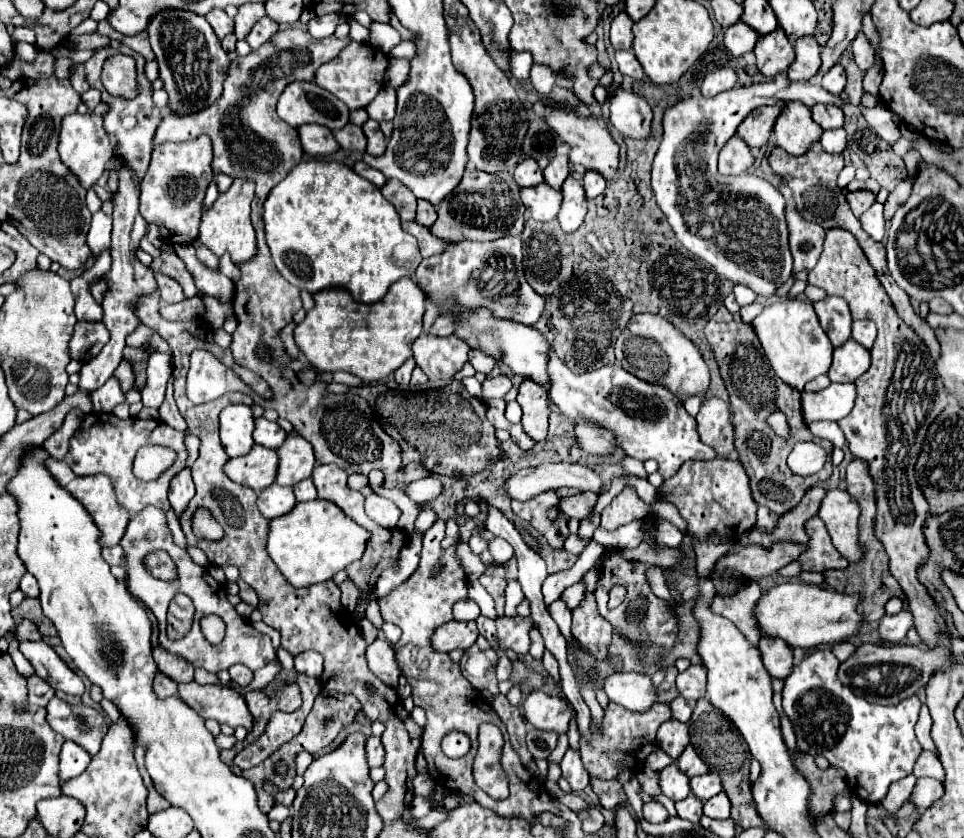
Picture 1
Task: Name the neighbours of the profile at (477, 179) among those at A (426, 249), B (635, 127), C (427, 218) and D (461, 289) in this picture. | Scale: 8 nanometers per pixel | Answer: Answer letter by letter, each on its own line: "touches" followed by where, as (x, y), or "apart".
A: touches (436, 236)
B: apart
C: touches (436, 218)
D: touches (483, 240)

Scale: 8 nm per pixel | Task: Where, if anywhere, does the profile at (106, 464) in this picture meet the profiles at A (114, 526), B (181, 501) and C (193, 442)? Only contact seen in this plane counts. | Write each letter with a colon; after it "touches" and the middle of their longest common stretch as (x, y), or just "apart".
A: touches (110, 479)
B: touches (169, 487)
C: touches (186, 448)

